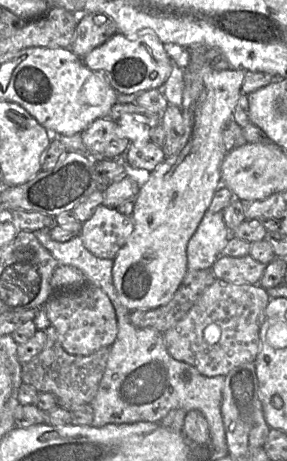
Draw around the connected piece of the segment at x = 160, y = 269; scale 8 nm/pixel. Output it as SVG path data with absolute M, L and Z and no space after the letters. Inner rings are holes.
M210 47L187 48L190 51L190 62L183 69L184 89L180 107L183 133L180 144L174 154L166 157L149 173L148 180L140 188L134 199L133 232L113 259L113 284L121 303L131 312L155 309L169 303L188 271L187 244L222 184L221 164L228 153L223 144L222 133L233 117L246 74L242 69L213 69L203 55L203 49Z

